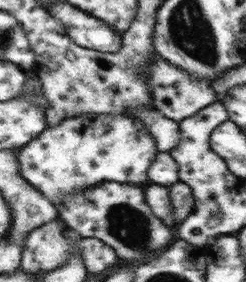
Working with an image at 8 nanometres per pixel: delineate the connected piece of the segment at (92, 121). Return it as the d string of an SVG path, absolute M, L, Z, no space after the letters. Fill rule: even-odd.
M80 113L64 119L55 127L47 127L35 139L18 149L17 158L22 179L36 187L55 207L67 194L97 186L101 182L147 185L148 169L156 159L156 139L143 127L141 122L127 115L90 115Z

